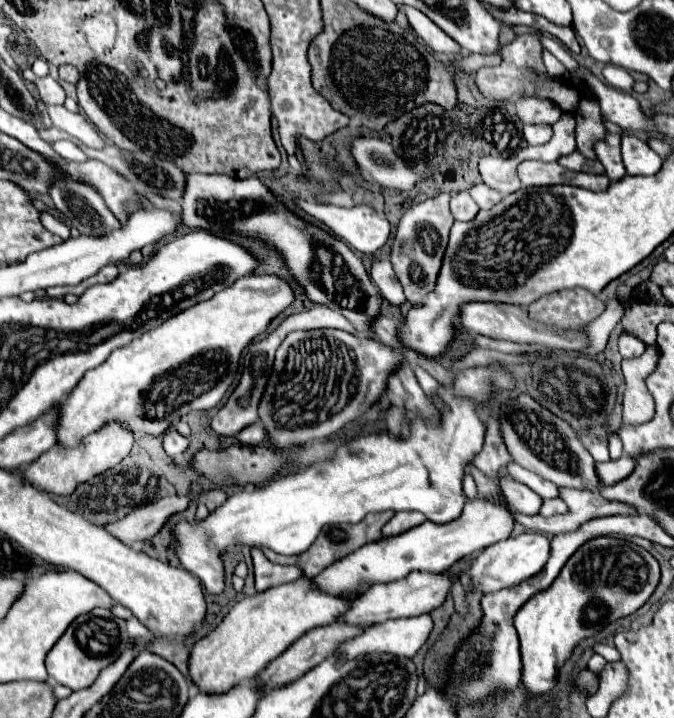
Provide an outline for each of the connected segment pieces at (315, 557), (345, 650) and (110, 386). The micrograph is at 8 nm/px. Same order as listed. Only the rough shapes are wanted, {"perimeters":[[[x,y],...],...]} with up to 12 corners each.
{"perimeters":[[[394,511],[356,525],[330,525],[302,555],[262,553],[316,577],[330,563],[380,539]],[[428,613],[378,623],[342,643],[348,659],[374,651],[414,657]],[[246,275],[112,351],[60,405],[162,435],[212,409],[242,349],[294,301]]]}

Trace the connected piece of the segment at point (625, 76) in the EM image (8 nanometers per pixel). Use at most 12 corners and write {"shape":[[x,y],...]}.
{"shape":[[611,64],[602,70],[607,84],[628,92],[635,83],[628,71]]}

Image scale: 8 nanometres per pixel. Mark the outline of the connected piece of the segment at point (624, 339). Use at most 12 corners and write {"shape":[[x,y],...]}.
{"shape":[[622,333],[618,349],[624,359],[644,353],[646,345],[630,333]]}

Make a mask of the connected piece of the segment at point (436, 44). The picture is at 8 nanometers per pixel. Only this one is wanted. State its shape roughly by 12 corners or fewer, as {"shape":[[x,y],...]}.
{"shape":[[404,7],[408,23],[438,53],[460,53],[424,13]]}

